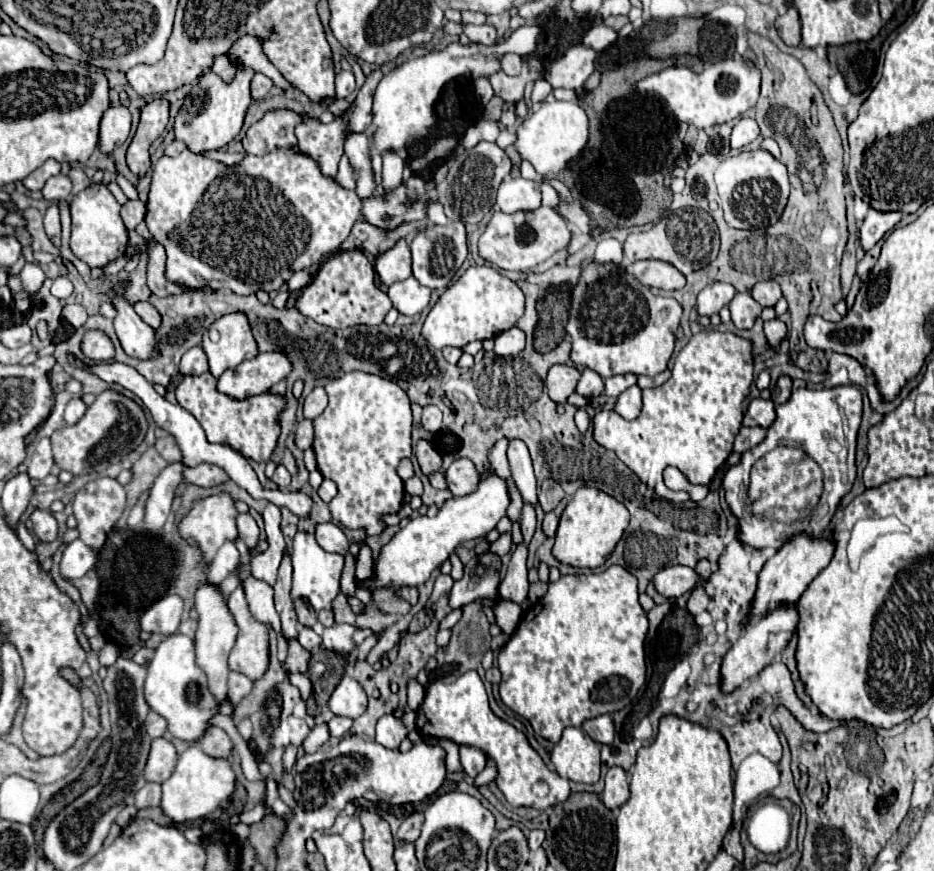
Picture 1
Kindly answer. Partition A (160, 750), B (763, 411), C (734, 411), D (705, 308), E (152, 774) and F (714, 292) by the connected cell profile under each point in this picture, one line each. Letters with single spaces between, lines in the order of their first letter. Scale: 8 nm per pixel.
A E
B
C
D F

